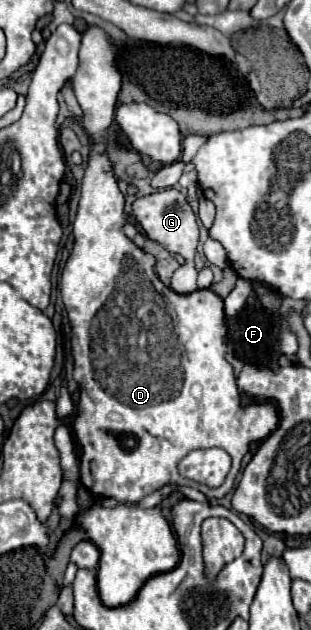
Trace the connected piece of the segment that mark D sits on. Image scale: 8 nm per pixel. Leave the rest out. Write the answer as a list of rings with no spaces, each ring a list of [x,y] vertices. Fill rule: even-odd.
[[[89,26],[87,32],[83,34],[83,42],[81,42],[79,68],[77,68],[77,72],[75,72],[75,76],[73,76],[73,92],[75,92],[75,96],[77,96],[77,102],[79,102],[81,110],[83,110],[83,126],[85,126],[89,138],[95,142],[95,152],[97,152],[97,154],[91,156],[91,160],[89,160],[89,164],[87,164],[87,168],[85,168],[85,178],[83,178],[83,186],[81,186],[81,198],[79,198],[77,216],[75,216],[75,222],[73,222],[75,246],[73,246],[73,252],[71,252],[71,256],[67,258],[65,268],[63,268],[63,274],[61,274],[61,298],[63,298],[65,310],[67,310],[67,316],[69,316],[69,324],[71,324],[71,356],[73,356],[73,366],[75,366],[75,368],[73,368],[73,378],[75,378],[75,382],[78,384],[80,395],[77,412],[75,412],[75,418],[73,418],[73,430],[75,430],[75,436],[77,436],[79,444],[83,446],[81,466],[79,466],[79,480],[81,480],[81,484],[83,484],[93,496],[103,496],[103,498],[113,498],[113,500],[117,500],[117,506],[113,506],[113,508],[103,508],[103,506],[99,506],[97,502],[93,502],[93,504],[87,508],[87,512],[77,514],[77,516],[73,518],[73,526],[79,528],[81,532],[85,532],[85,536],[87,536],[91,542],[95,542],[95,546],[97,546],[99,552],[101,552],[99,570],[97,570],[97,590],[99,590],[99,598],[101,598],[101,602],[103,602],[105,606],[109,606],[109,608],[129,604],[129,602],[135,598],[135,594],[139,592],[139,588],[141,588],[151,576],[173,570],[173,568],[179,564],[179,560],[181,560],[181,550],[179,550],[177,538],[175,538],[175,534],[171,532],[171,524],[169,524],[167,518],[163,516],[161,508],[159,508],[159,506],[155,506],[155,508],[147,508],[147,510],[139,510],[139,508],[137,508],[137,504],[143,500],[143,496],[147,496],[147,494],[159,490],[159,488],[165,486],[165,484],[191,486],[191,488],[201,490],[201,492],[207,494],[209,498],[223,498],[223,496],[231,494],[233,488],[235,488],[237,476],[239,476],[239,472],[241,472],[243,456],[249,452],[251,442],[263,442],[263,440],[265,440],[265,438],[277,428],[277,424],[279,424],[279,412],[277,412],[277,406],[273,406],[273,402],[269,402],[269,400],[263,400],[263,402],[259,402],[259,400],[251,400],[251,402],[245,404],[243,398],[241,398],[241,394],[239,394],[239,390],[237,390],[237,382],[235,382],[233,366],[231,366],[231,364],[227,362],[227,358],[225,358],[229,340],[227,340],[227,324],[225,324],[223,300],[221,300],[217,294],[213,294],[211,290],[195,290],[195,292],[191,292],[191,294],[187,294],[187,296],[181,296],[181,294],[173,292],[171,288],[167,288],[167,286],[159,280],[159,276],[155,274],[155,270],[153,270],[153,268],[155,268],[155,256],[143,252],[143,250],[141,250],[139,246],[135,246],[133,240],[129,240],[129,238],[125,236],[125,232],[123,232],[123,228],[125,228],[125,224],[127,224],[127,220],[125,220],[125,210],[123,210],[123,206],[125,206],[125,198],[123,198],[123,194],[119,192],[117,182],[115,182],[115,178],[113,178],[111,172],[109,172],[109,170],[111,170],[111,162],[109,162],[109,158],[103,156],[103,154],[99,154],[99,152],[105,148],[105,146],[101,144],[101,138],[105,136],[107,128],[113,124],[113,114],[115,114],[115,106],[117,106],[117,94],[119,94],[119,90],[121,90],[121,76],[119,76],[119,70],[117,70],[117,66],[115,66],[115,54],[117,54],[117,50],[115,50],[115,46],[107,40],[107,34],[105,34],[101,28],[97,28],[97,26]],[[109,412],[117,412],[117,414],[121,414],[123,420],[121,420],[121,422],[111,422],[111,420],[107,418]],[[123,436],[135,436],[135,440],[137,440],[135,448],[123,448],[123,446],[121,446]],[[215,446],[217,446],[217,448],[223,448],[223,450],[229,452],[231,458],[233,458],[231,472],[229,472],[229,476],[227,476],[227,480],[225,480],[223,486],[219,486],[219,488],[213,490],[213,488],[207,488],[207,486],[203,486],[203,484],[199,484],[199,482],[195,482],[195,480],[187,480],[187,478],[183,478],[183,476],[177,472],[177,464],[179,464],[179,460],[185,458],[191,450],[197,450],[197,448],[215,448]]]

